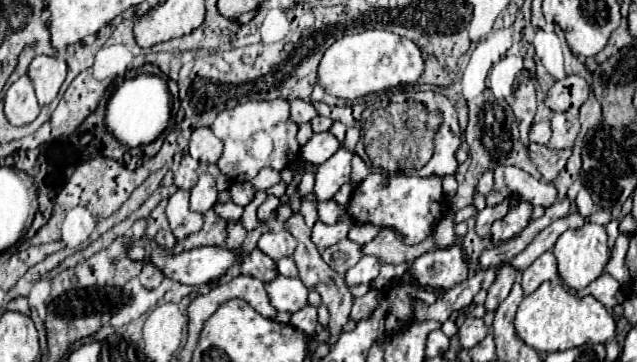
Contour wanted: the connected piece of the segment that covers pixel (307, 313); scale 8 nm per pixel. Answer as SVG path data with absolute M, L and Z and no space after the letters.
M307 304L305 308L293 312L289 324L295 326L299 332L307 334L307 336L313 334L315 332L315 326L317 326L317 308L311 306L311 304Z

